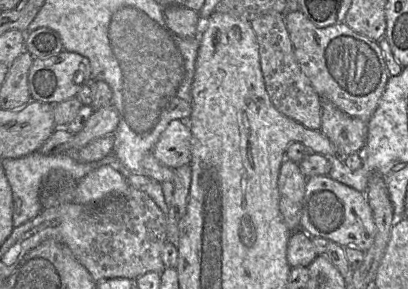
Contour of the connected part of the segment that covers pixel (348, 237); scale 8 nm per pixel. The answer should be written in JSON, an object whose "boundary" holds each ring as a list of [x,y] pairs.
{"boundary":[[[329,175],[307,178],[300,229],[310,237],[322,237],[342,247],[353,246],[363,252],[373,244],[376,234],[372,210],[366,194],[332,179]]]}

